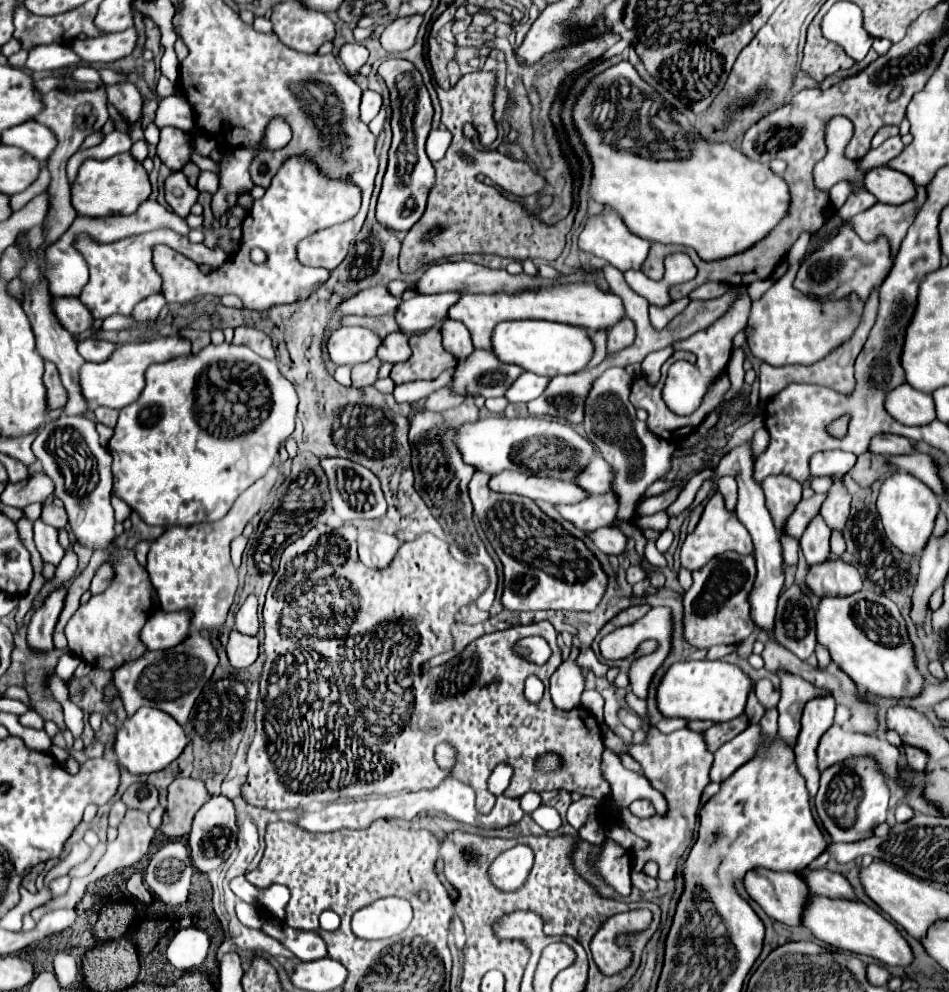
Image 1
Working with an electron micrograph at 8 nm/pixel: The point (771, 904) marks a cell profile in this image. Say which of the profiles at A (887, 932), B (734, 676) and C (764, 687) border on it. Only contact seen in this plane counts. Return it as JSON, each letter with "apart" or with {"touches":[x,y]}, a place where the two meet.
{"A":{"touches":[805,910]},"B":"apart","C":"apart"}

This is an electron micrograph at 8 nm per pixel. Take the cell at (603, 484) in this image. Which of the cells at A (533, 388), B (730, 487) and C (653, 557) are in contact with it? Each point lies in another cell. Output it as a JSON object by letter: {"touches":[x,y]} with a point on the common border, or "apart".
{"A":"apart","B":"apart","C":"apart"}

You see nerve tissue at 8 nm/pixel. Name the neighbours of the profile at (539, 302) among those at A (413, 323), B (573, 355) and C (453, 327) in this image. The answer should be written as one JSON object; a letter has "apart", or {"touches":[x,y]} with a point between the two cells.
{"A":{"touches":[451,305]},"B":{"touches":[538,319]},"C":{"touches":[465,327]}}

